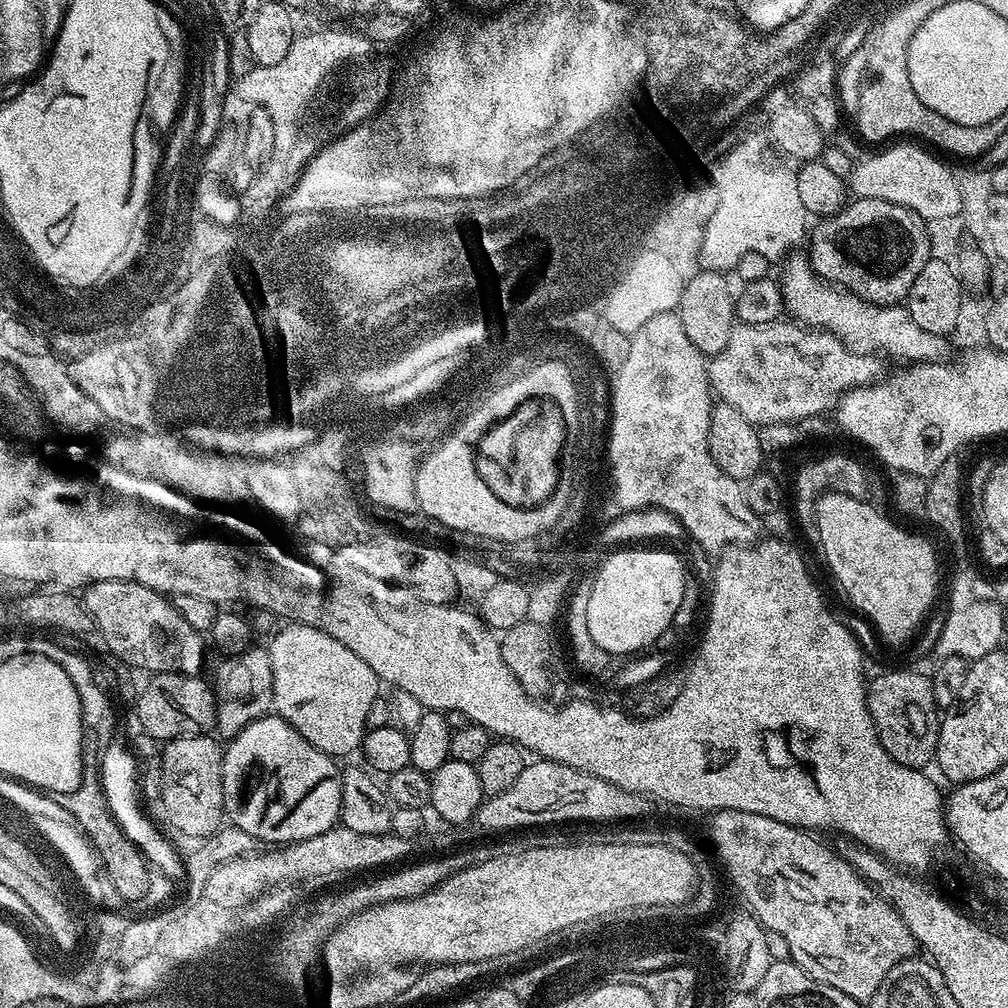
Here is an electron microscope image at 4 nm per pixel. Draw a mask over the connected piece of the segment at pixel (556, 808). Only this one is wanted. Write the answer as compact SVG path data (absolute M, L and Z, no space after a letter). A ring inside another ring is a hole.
M536 758L506 786L506 790L489 795L476 811L474 824L488 832L508 832L511 828L532 828L535 824L560 824L563 820L632 820L648 812L649 797L627 792L602 778Z

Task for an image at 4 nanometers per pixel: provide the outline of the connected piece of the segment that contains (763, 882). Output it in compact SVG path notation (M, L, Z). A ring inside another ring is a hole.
M717 808L709 816L712 817L708 820L708 836L712 839L713 846L716 847L716 856L721 860L719 863L728 872L728 879L731 881L733 889L739 893L739 896L750 901L752 913L757 916L767 931L782 934L782 938L786 938L786 942L790 946L792 963L797 964L807 976L812 976L826 986L834 986L834 990L842 990L842 994L846 994L850 998L866 1002L884 985L884 980L890 974L890 970L894 966L898 966L900 960L908 960L911 956L917 955L916 938L906 926L906 922L902 922L896 907L889 900L884 899L868 881L858 875L856 867L848 863L843 855L838 854L832 848L827 848L822 841L815 840L812 837L815 835L811 831L795 828L786 822L778 822L774 818L766 818L766 814L750 814L729 808Z

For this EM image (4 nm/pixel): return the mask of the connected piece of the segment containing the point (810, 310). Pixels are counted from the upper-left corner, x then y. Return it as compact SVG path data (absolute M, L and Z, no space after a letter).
M793 251L787 257L788 265L784 268L784 280L779 281L780 291L784 296L784 307L793 321L810 328L820 328L836 336L850 350L897 356L900 362L927 362L938 364L949 359L952 348L948 336L930 334L922 330L914 318L910 318L907 307L900 304L871 304L858 298L852 292L825 282L818 275L813 261Z

